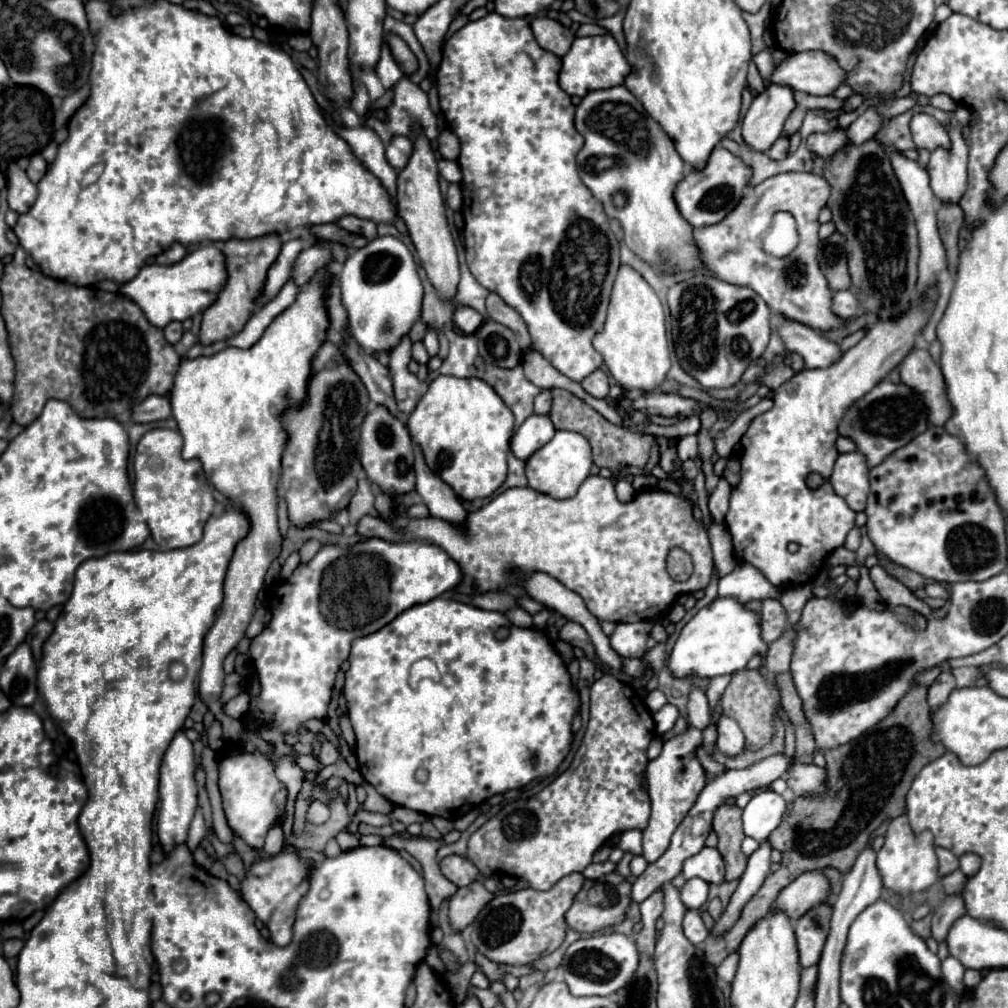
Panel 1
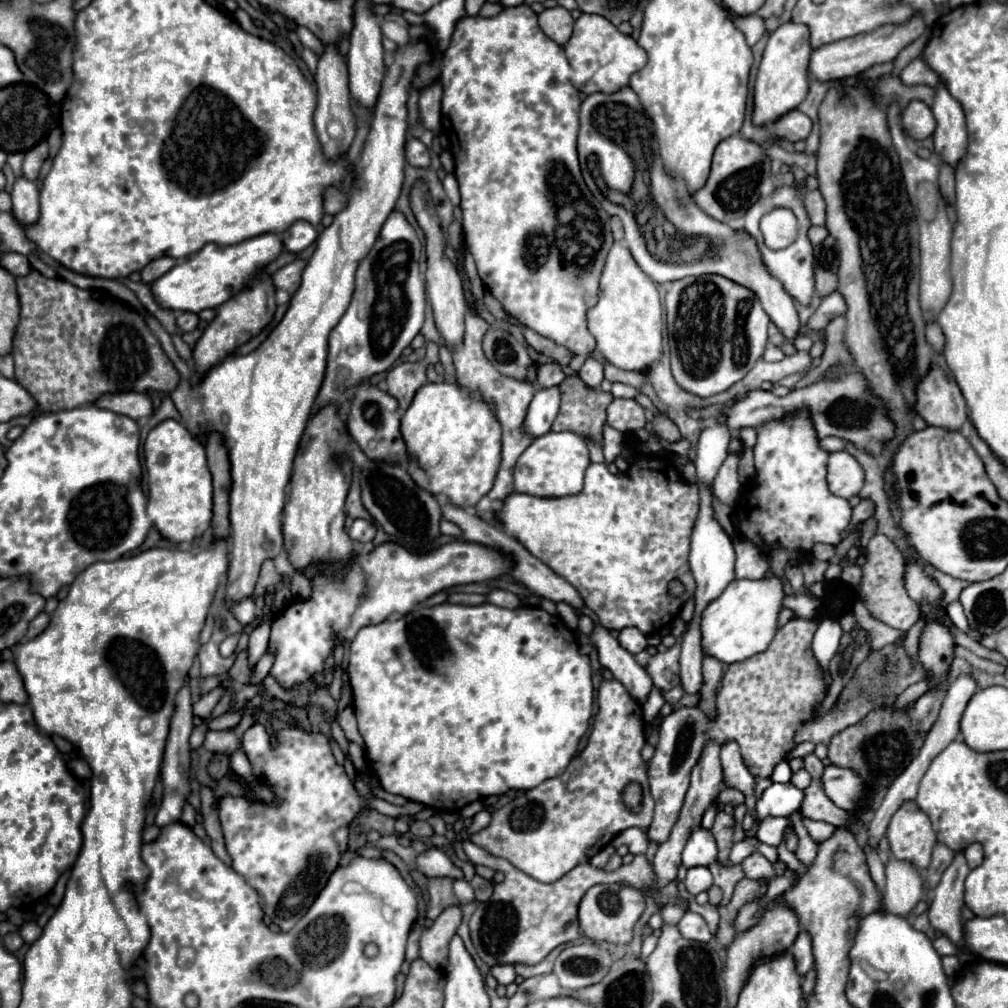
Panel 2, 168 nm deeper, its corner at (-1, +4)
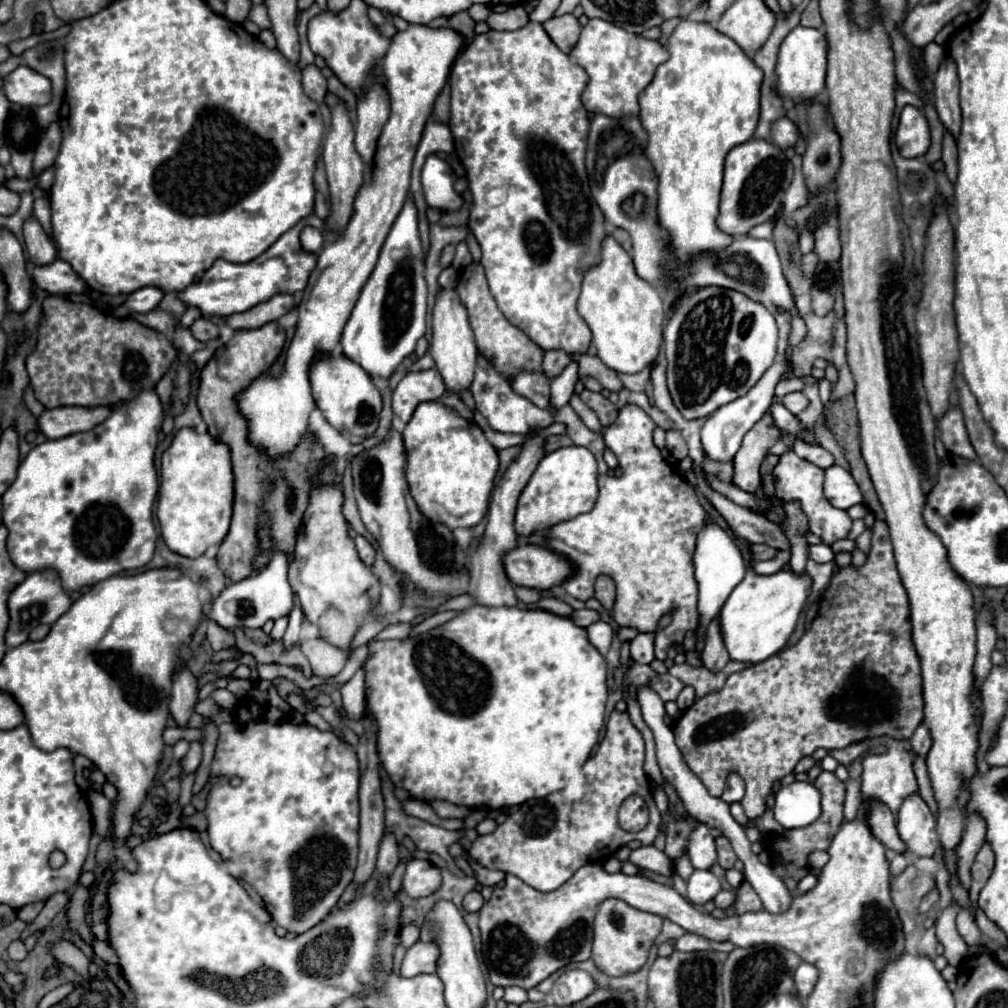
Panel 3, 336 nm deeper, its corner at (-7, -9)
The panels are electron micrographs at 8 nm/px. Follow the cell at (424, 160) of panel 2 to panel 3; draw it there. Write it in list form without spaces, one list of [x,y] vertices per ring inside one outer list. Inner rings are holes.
[[[438,156],[426,158],[422,166],[422,190],[432,208],[458,210],[462,206],[462,198],[454,192],[452,168]]]

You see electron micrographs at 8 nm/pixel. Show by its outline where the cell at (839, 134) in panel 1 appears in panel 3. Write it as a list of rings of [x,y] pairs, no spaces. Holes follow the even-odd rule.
[[[780,118],[772,124],[772,136],[770,140],[780,148],[780,150],[788,150],[794,148],[798,142],[798,128],[790,118]]]

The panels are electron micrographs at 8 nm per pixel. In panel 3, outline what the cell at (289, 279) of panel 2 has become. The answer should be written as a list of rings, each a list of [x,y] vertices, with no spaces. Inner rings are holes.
[[[274,294],[270,300],[260,302],[258,306],[240,312],[240,314],[232,314],[226,318],[226,324],[234,330],[246,330],[246,328],[254,328],[254,326],[262,326],[266,322],[278,320],[282,314],[294,310],[296,306],[296,296],[294,294]]]

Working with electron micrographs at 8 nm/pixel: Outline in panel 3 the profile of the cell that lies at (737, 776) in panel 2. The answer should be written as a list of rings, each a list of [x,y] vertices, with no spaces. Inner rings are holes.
[[[730,772],[728,774],[728,780],[726,780],[726,790],[722,794],[722,800],[726,804],[732,804],[732,802],[740,802],[744,798],[744,790],[746,790],[746,784],[742,780],[740,774],[736,772]]]

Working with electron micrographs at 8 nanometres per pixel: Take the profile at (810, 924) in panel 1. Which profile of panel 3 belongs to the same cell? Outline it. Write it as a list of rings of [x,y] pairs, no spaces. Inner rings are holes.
[[[802,962],[802,964],[798,966],[798,970],[794,972],[796,994],[798,994],[800,998],[806,998],[806,996],[810,996],[810,992],[814,990],[814,984],[816,984],[816,980],[818,980],[818,970],[816,970],[812,964],[808,964],[808,962]]]

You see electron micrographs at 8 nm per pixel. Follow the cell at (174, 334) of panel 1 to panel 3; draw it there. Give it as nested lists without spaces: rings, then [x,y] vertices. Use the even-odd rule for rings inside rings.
[[[202,316],[202,318],[198,318],[198,320],[190,326],[190,332],[192,332],[192,336],[194,336],[196,340],[208,342],[208,340],[212,340],[212,338],[218,336],[218,326],[216,326],[214,320]]]

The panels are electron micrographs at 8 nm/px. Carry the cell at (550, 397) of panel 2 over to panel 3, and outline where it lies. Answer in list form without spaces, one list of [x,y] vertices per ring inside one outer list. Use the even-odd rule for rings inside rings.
[[[570,362],[564,368],[564,372],[550,382],[550,386],[552,386],[550,408],[552,410],[558,410],[558,408],[562,408],[562,406],[568,404],[568,400],[570,400],[570,396],[574,392],[576,380],[578,380],[578,368],[576,368],[576,362]]]

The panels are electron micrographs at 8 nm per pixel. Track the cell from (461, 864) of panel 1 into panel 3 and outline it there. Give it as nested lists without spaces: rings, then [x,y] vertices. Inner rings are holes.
[[[412,860],[406,866],[406,874],[402,880],[402,888],[408,892],[412,898],[422,898],[434,894],[442,884],[442,874],[440,868],[436,868],[428,860]]]

